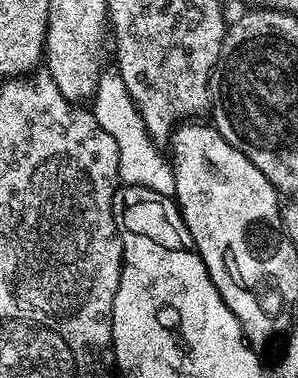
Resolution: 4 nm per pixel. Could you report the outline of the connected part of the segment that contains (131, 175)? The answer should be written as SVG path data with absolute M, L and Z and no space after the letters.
M100 71L99 85L93 97L94 104L93 114L97 118L101 130L105 130L105 134L109 134L109 138L113 138L113 142L117 142L120 181L129 186L145 186L145 190L157 190L157 194L174 197L174 167L168 162L168 159L166 162L159 154L160 147L145 130L139 111L133 98L129 98L129 90L125 90L125 82L119 77L118 71Z

